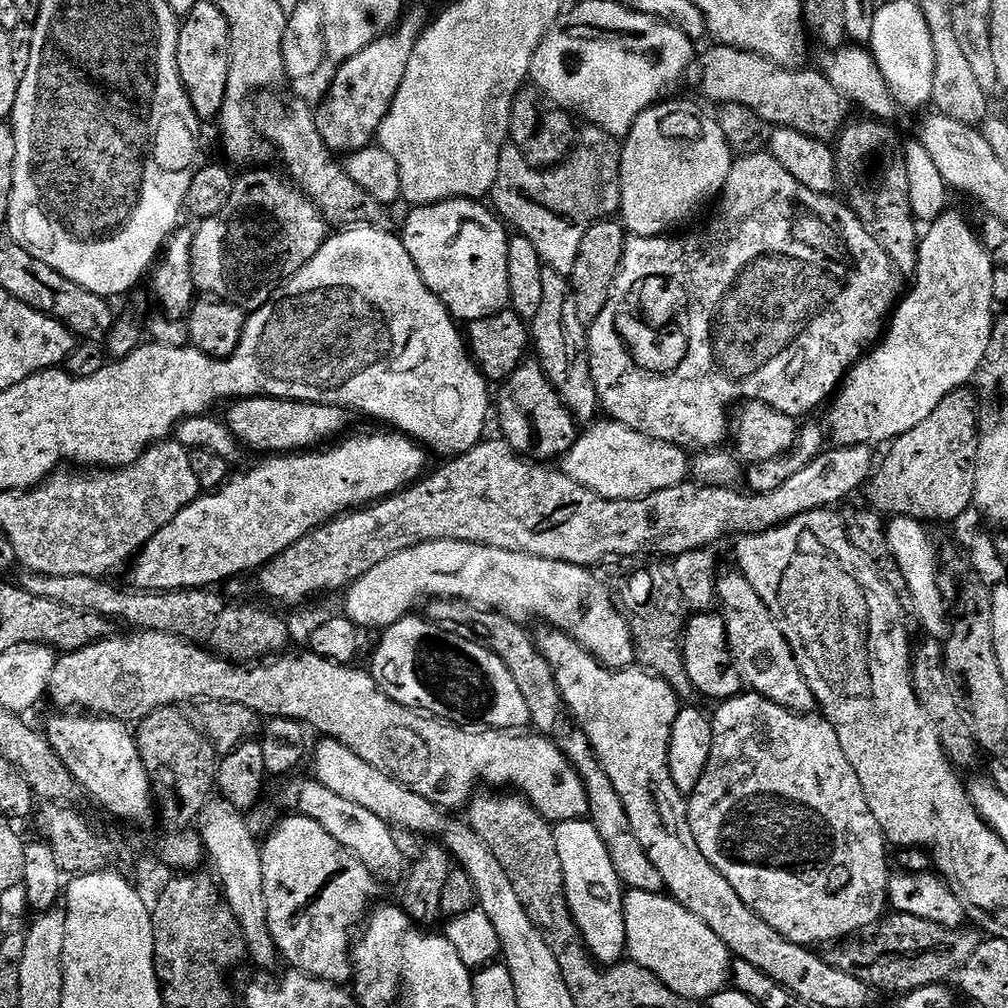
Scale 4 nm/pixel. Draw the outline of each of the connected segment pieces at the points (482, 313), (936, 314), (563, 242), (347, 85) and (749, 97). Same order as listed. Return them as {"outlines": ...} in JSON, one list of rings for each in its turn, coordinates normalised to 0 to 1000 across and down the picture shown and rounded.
{"outlines":[[[[439,198],[437,202],[418,202],[408,207],[409,211],[399,229],[401,243],[407,256],[411,256],[411,264],[415,264],[419,280],[423,280],[425,287],[456,319],[480,317],[504,302],[502,252],[506,234],[500,231],[501,223],[497,215],[487,205],[479,206],[478,203],[470,198]]],[[[938,208],[931,217],[924,219],[924,221],[920,223],[921,231],[919,231],[918,234],[916,231],[915,237],[911,242],[909,268],[907,271],[907,277],[909,277],[909,279],[905,282],[905,291],[903,291],[902,294],[900,291],[900,293],[892,299],[891,305],[884,314],[883,324],[876,334],[875,340],[872,343],[866,344],[856,356],[846,361],[843,368],[838,372],[835,380],[832,382],[831,388],[824,398],[824,401],[826,400],[825,410],[822,411],[821,417],[819,416],[820,424],[823,426],[823,437],[826,441],[842,444],[848,440],[869,441],[875,439],[876,437],[878,437],[878,438],[884,438],[888,437],[889,434],[899,431],[899,427],[907,427],[907,423],[911,423],[911,419],[919,419],[919,415],[923,415],[923,411],[927,411],[927,403],[931,403],[931,399],[935,399],[935,395],[938,395],[938,391],[942,391],[947,385],[955,385],[963,382],[965,378],[967,378],[968,369],[974,363],[974,355],[978,355],[978,347],[982,343],[982,331],[984,330],[986,320],[986,309],[984,310],[984,304],[986,305],[989,301],[986,294],[986,274],[988,266],[986,265],[984,254],[973,238],[973,231],[969,229],[967,225],[964,227],[963,220],[960,219],[954,211],[944,209],[945,208]]],[[[590,125],[574,128],[573,142],[566,155],[550,167],[529,167],[515,147],[502,145],[494,157],[494,177],[486,191],[486,202],[505,223],[512,225],[515,233],[530,240],[543,265],[563,276],[569,268],[581,228],[595,218],[610,215],[615,209],[616,161],[616,140]]],[[[413,8],[406,9],[389,32],[374,37],[367,46],[351,57],[340,61],[329,79],[325,96],[313,108],[315,129],[323,141],[323,145],[334,153],[354,151],[366,146],[374,138],[377,122],[391,97],[403,68],[407,65],[411,46],[418,38],[427,22],[427,16]]],[[[719,44],[706,46],[706,49],[695,60],[693,57],[692,67],[693,63],[694,87],[698,90],[700,98],[707,99],[707,104],[710,105],[724,101],[736,101],[736,105],[744,105],[744,109],[748,109],[748,113],[752,113],[752,117],[756,117],[759,124],[770,127],[787,127],[804,137],[821,141],[824,140],[825,134],[826,138],[838,126],[842,118],[840,117],[841,105],[843,106],[842,97],[821,80],[816,70],[798,71],[802,69],[778,67],[775,63],[761,60],[758,56],[725,48]]]]}

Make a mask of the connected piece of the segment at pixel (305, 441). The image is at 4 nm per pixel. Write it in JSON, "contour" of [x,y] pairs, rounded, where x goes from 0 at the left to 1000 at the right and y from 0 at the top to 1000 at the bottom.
{"contour":[[[272,393],[239,395],[227,400],[225,405],[227,427],[243,445],[255,444],[258,450],[293,450],[313,445],[336,434],[342,428],[340,425],[344,423],[346,413],[342,406],[331,401],[305,401],[299,397],[275,397]]]}

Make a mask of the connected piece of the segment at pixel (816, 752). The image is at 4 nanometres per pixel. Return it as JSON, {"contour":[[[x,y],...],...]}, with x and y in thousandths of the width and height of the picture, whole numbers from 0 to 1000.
{"contour":[[[745,685],[733,690],[725,690],[711,702],[714,703],[704,710],[706,743],[702,759],[692,780],[682,791],[683,814],[685,823],[688,827],[688,835],[692,835],[692,843],[696,843],[699,851],[721,871],[724,879],[728,879],[732,891],[736,891],[736,895],[740,895],[740,899],[748,903],[748,907],[752,907],[764,919],[768,919],[768,923],[786,937],[810,938],[806,937],[821,937],[824,933],[837,935],[864,922],[874,912],[875,905],[872,905],[872,901],[882,900],[883,845],[881,849],[881,844],[883,841],[877,832],[877,824],[871,819],[871,812],[863,808],[863,800],[859,796],[855,776],[851,776],[851,768],[847,760],[843,760],[843,752],[839,752],[835,744],[825,715],[813,708],[795,708],[784,702],[777,702]]]}

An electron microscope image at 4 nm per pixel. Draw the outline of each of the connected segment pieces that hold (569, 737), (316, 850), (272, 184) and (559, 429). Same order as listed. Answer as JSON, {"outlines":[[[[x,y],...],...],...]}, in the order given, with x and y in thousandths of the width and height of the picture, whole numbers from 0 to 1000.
{"outlines":[[[[448,597],[443,601],[445,620],[467,629],[480,642],[494,649],[498,657],[502,657],[502,665],[510,669],[510,677],[514,677],[514,685],[518,685],[518,692],[522,692],[522,700],[526,700],[528,718],[536,721],[533,723],[547,732],[556,741],[558,748],[562,748],[563,755],[573,764],[583,789],[582,813],[587,814],[589,823],[593,823],[597,835],[601,835],[605,855],[609,855],[609,863],[616,877],[624,882],[632,881],[642,885],[658,886],[660,880],[657,867],[649,863],[649,855],[641,851],[641,843],[637,843],[633,831],[629,831],[627,822],[623,820],[621,800],[617,800],[617,792],[613,792],[613,784],[609,784],[609,776],[601,772],[601,764],[597,764],[594,754],[591,753],[591,745],[585,740],[581,728],[570,714],[563,711],[564,705],[560,699],[560,690],[554,683],[552,667],[548,664],[548,658],[536,648],[536,642],[532,639],[529,628],[527,626],[524,628],[525,624],[521,620],[499,611],[497,607],[481,605],[463,597]]],[[[290,808],[267,827],[266,834],[261,834],[258,850],[266,918],[277,947],[281,951],[283,948],[293,963],[306,964],[329,976],[344,977],[351,968],[345,921],[356,918],[366,908],[365,892],[377,885],[373,866],[347,842],[340,841],[314,813],[297,808]]],[[[254,171],[251,175],[240,176],[239,179],[237,176],[237,178],[231,182],[230,195],[226,197],[224,204],[220,204],[220,208],[216,212],[199,218],[193,223],[192,244],[190,245],[192,280],[199,291],[216,298],[224,298],[228,302],[234,302],[237,306],[242,307],[243,311],[252,311],[260,304],[264,304],[266,297],[274,291],[275,286],[277,286],[279,282],[283,282],[289,274],[296,272],[296,268],[300,268],[300,264],[304,264],[304,260],[308,260],[308,256],[312,256],[312,252],[315,252],[315,248],[321,243],[326,233],[327,224],[321,219],[320,212],[313,207],[312,200],[306,197],[289,178],[283,177],[283,179],[281,179],[274,171]]],[[[521,359],[517,361],[510,371],[495,382],[496,398],[491,398],[490,409],[496,412],[495,432],[517,453],[529,458],[548,458],[548,455],[558,454],[569,442],[573,432],[571,416],[565,411],[565,407],[558,399],[558,395],[550,387],[546,375],[537,367],[535,360]]]]}

